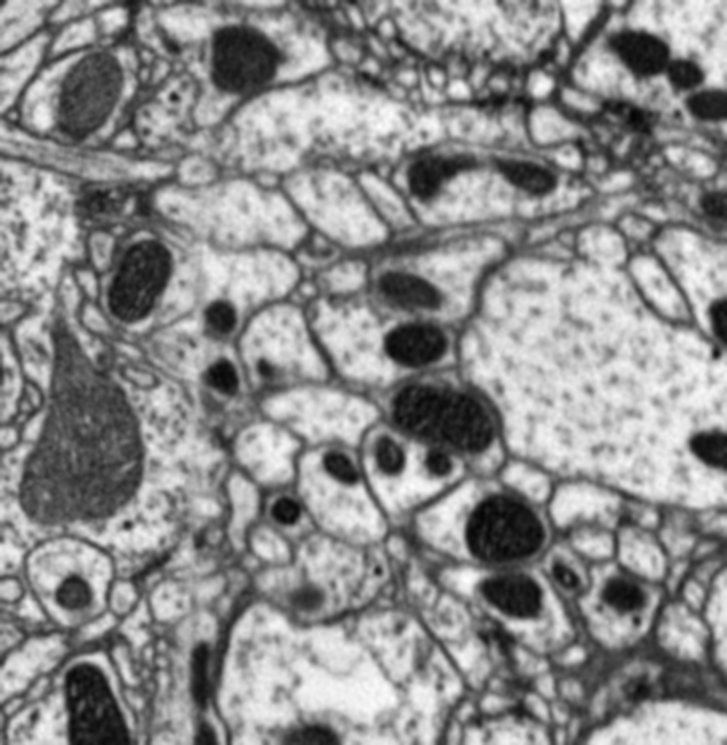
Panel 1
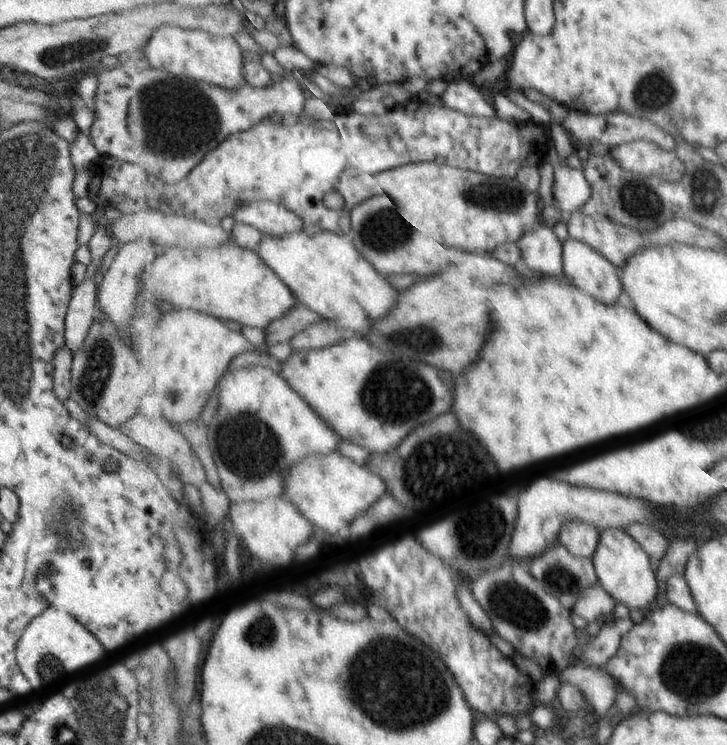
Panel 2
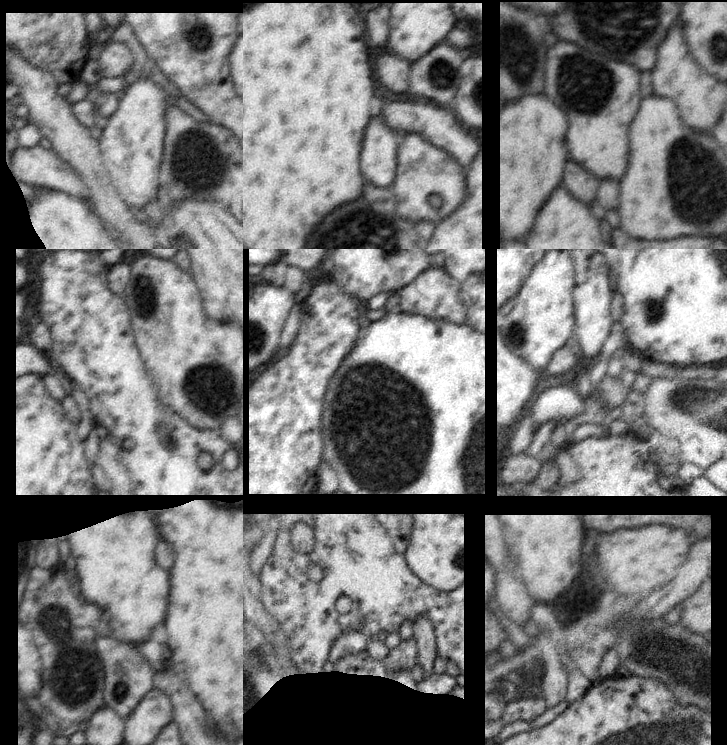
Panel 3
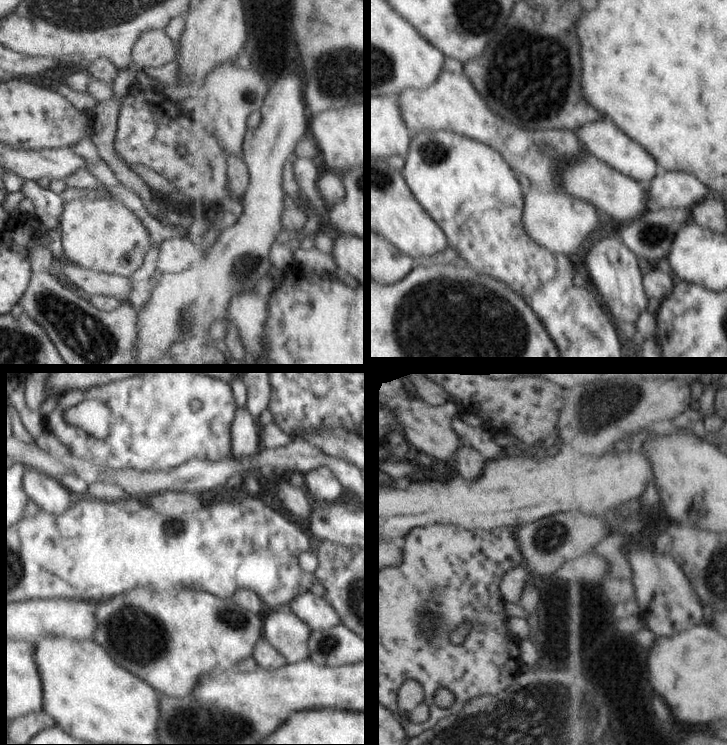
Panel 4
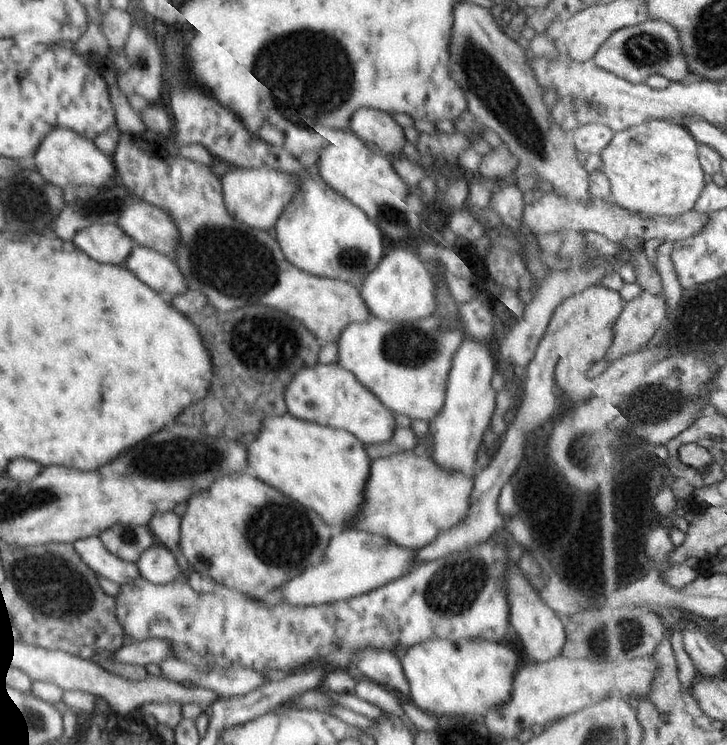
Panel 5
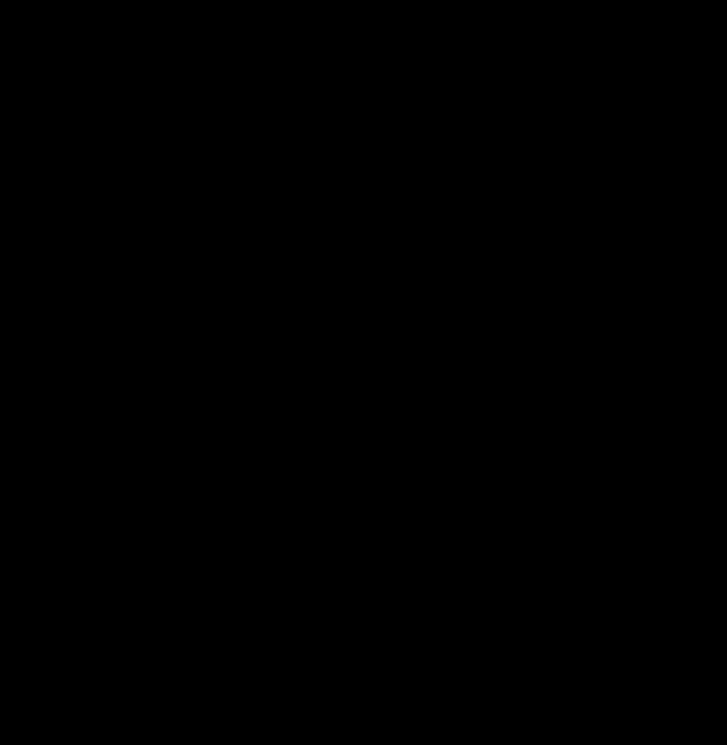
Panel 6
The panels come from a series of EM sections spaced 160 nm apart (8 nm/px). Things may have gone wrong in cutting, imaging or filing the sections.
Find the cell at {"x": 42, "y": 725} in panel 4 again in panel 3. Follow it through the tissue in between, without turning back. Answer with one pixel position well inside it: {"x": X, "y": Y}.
{"x": 584, "y": 184}

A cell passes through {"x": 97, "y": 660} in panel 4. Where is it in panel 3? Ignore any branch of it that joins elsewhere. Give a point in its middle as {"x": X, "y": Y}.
{"x": 521, "y": 163}

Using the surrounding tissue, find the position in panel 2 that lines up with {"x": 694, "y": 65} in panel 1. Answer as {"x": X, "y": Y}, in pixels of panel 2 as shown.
{"x": 605, "y": 61}

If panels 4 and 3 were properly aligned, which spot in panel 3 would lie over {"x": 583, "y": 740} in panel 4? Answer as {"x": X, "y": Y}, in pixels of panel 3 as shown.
{"x": 648, "y": 578}

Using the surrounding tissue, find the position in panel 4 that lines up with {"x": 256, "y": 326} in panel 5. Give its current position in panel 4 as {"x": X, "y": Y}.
{"x": 545, "y": 97}

